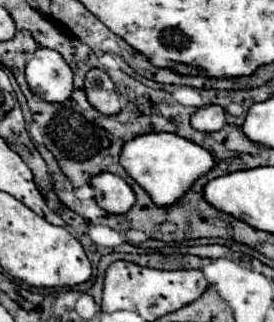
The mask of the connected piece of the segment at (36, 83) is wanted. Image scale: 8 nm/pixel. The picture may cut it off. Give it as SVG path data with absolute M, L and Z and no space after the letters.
M38 49L26 63L26 81L44 101L60 103L72 95L72 69L58 51Z

